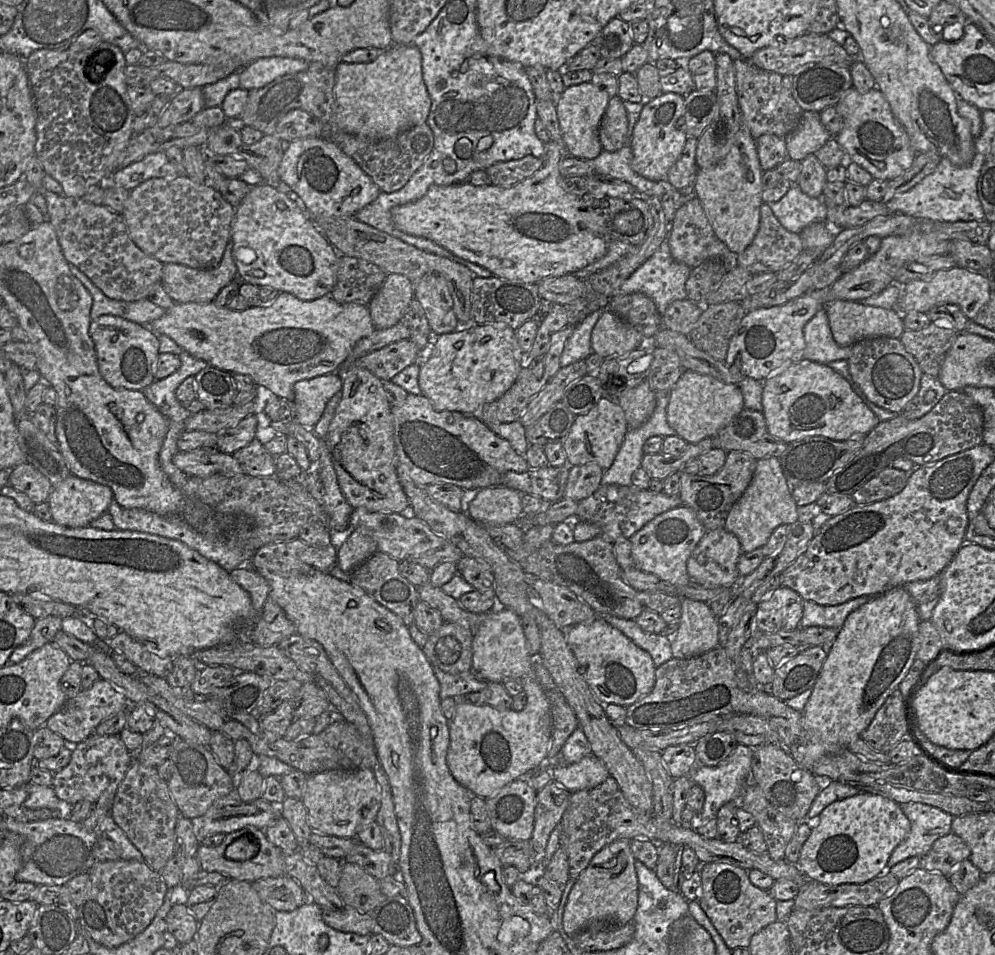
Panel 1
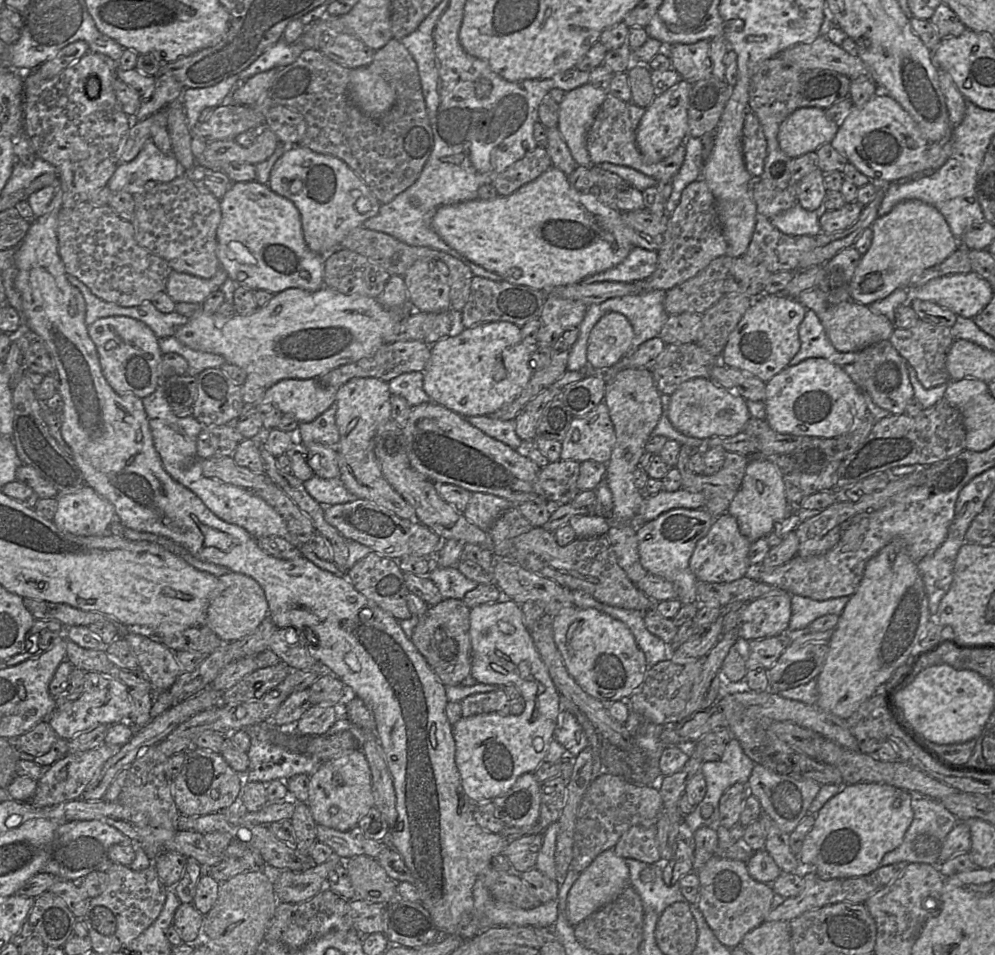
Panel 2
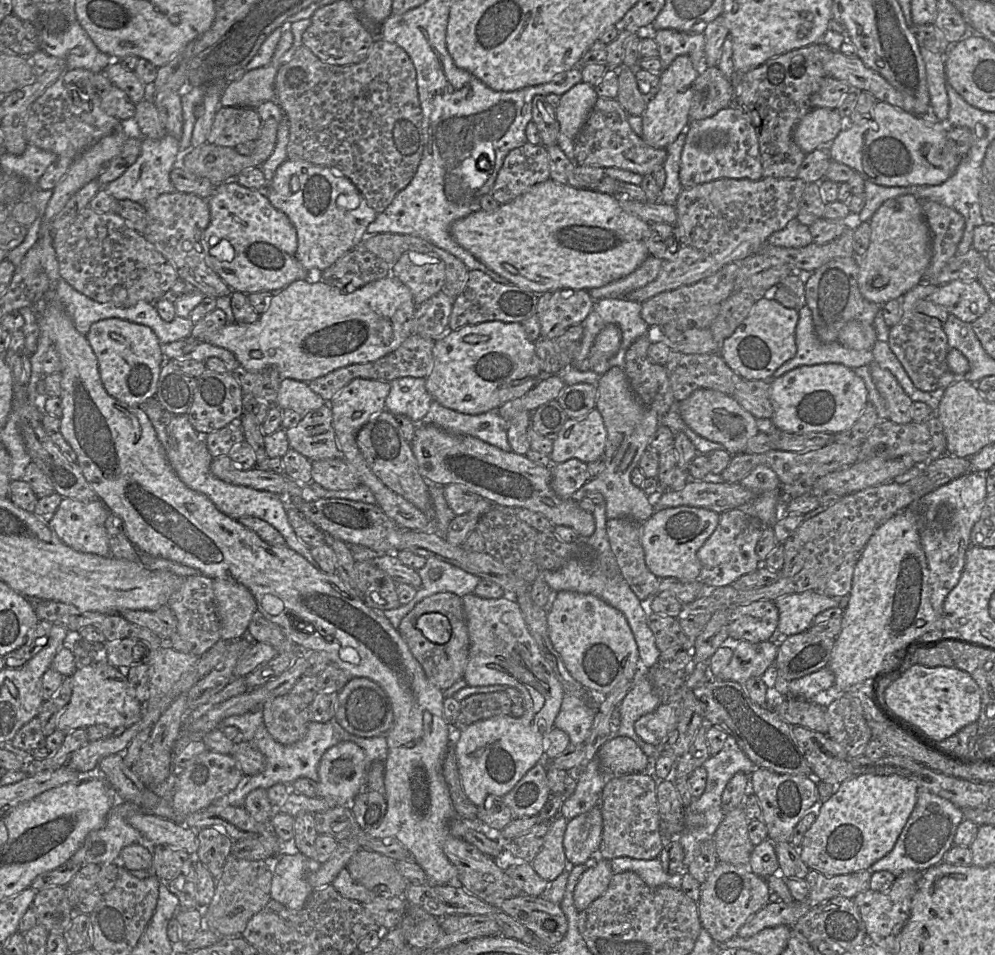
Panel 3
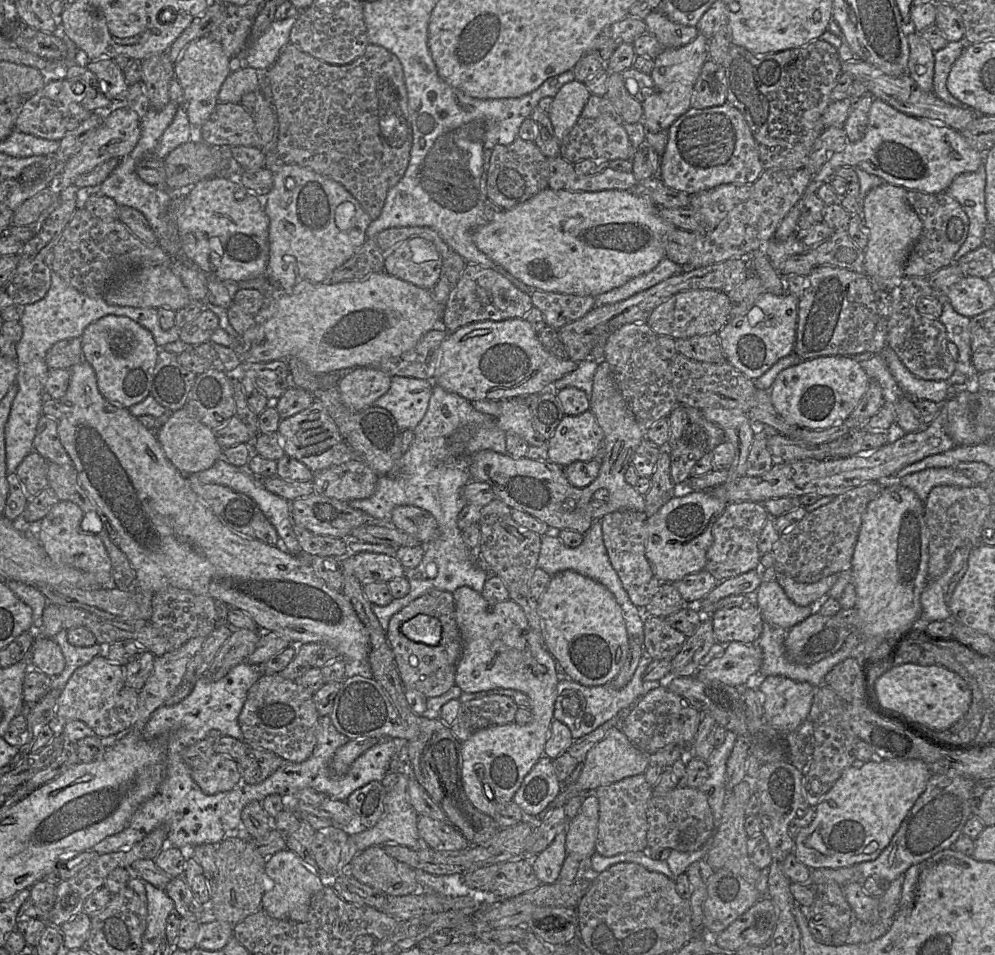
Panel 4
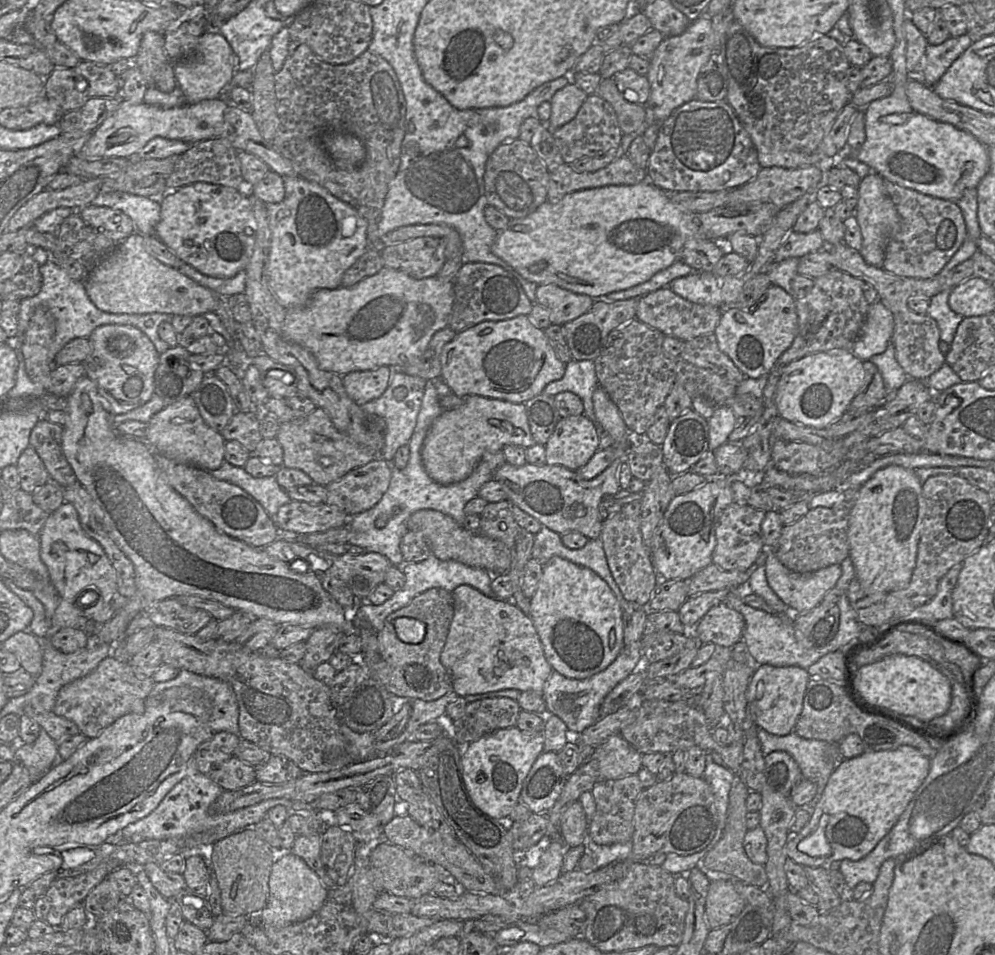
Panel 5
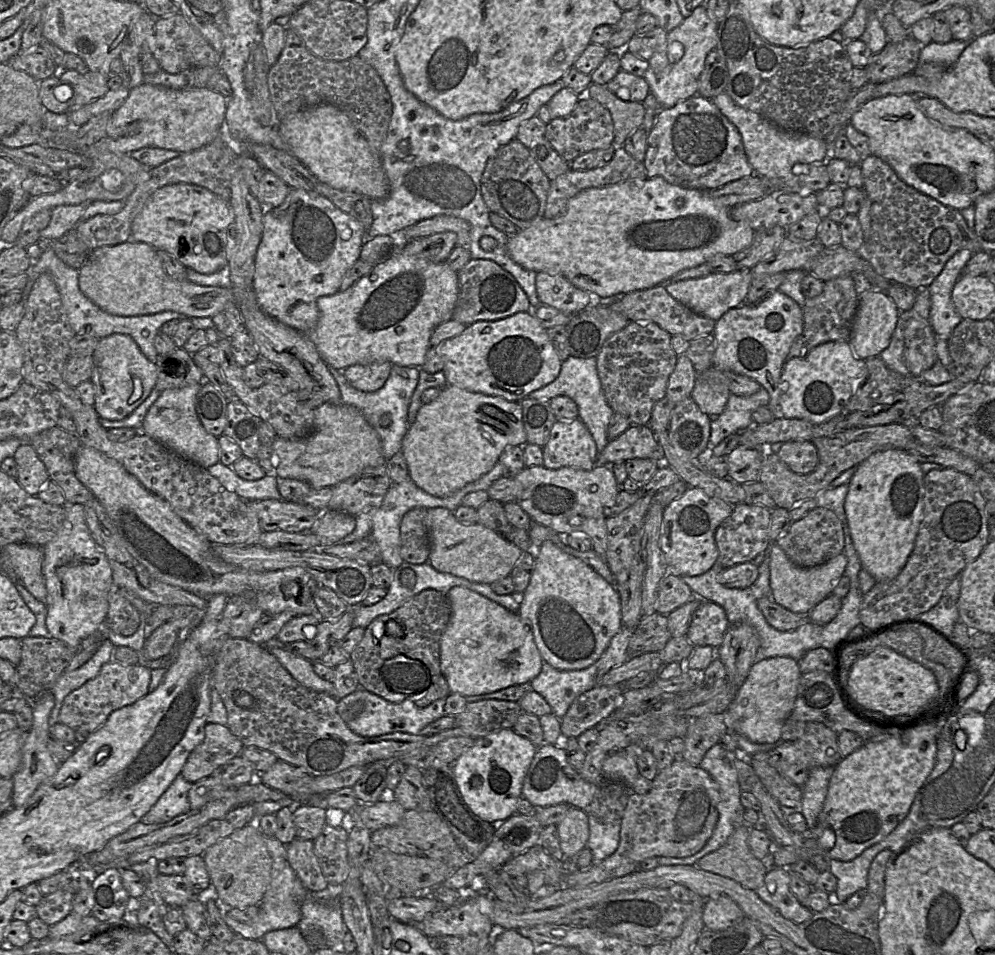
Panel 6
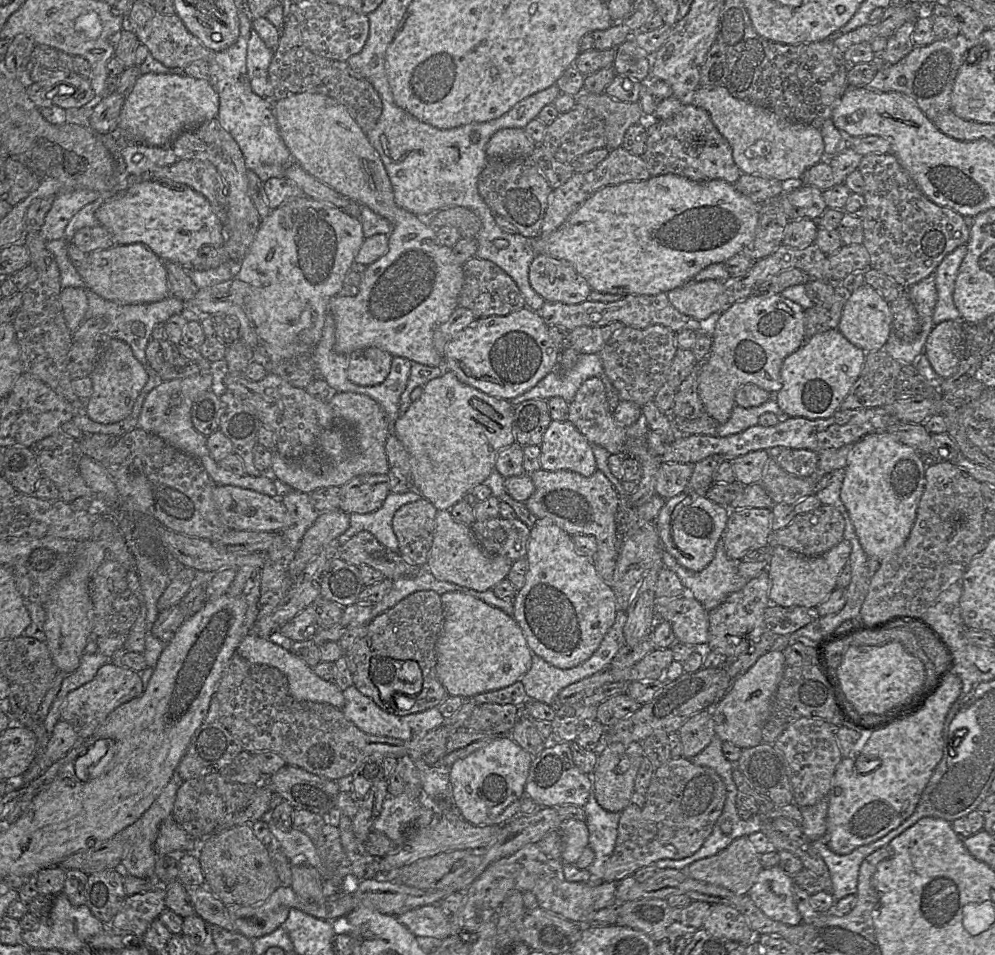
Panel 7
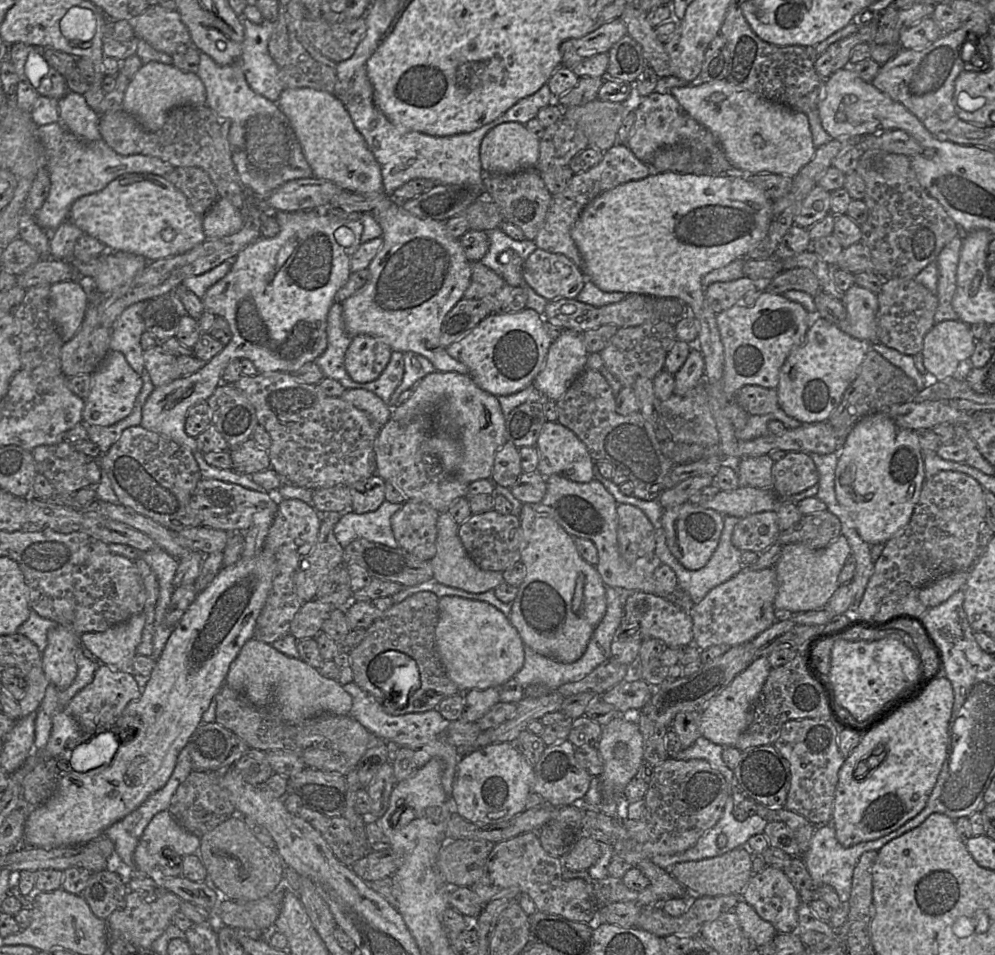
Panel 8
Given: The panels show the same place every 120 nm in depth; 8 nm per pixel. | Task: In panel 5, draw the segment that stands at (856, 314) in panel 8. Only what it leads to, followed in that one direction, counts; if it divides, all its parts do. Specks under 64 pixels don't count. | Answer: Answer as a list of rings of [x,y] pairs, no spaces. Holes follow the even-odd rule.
[[[880,300],[870,304],[860,336],[853,346],[853,354],[867,361],[883,353],[891,342],[893,331],[891,311]]]

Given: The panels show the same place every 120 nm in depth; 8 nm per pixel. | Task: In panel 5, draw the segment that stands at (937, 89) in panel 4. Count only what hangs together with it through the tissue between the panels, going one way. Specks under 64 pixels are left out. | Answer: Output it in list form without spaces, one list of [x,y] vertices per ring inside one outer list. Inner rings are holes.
[[[962,35],[956,38],[950,37],[940,45],[928,44],[923,70],[924,84],[932,88],[972,43],[968,35]]]

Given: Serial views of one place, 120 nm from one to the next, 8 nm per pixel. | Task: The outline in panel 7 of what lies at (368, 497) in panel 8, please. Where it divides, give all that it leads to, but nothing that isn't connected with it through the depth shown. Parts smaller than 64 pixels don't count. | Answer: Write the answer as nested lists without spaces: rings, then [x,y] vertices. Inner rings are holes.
[[[387,474],[360,475],[341,487],[339,509],[347,514],[378,510],[389,494]]]

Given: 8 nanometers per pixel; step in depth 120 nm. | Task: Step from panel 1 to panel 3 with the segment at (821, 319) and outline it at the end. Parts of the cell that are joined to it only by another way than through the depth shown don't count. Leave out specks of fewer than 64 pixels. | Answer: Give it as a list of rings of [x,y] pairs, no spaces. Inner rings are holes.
[[[806,305],[799,309],[796,345],[796,355],[782,364],[774,372],[773,378],[802,365],[839,363],[854,369],[870,365],[874,360],[872,350],[854,350],[839,342],[821,342],[814,330],[811,310]]]

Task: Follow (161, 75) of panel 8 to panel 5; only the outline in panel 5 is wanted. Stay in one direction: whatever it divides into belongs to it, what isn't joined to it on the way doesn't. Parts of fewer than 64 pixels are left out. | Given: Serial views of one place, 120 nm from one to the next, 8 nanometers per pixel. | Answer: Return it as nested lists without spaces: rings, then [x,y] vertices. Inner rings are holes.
[[[225,92],[216,99],[202,100],[174,108],[161,108],[144,102],[125,101],[101,126],[93,132],[77,157],[94,160],[98,158],[128,158],[137,154],[155,137],[177,139],[191,144],[220,138],[224,112],[229,105]]]

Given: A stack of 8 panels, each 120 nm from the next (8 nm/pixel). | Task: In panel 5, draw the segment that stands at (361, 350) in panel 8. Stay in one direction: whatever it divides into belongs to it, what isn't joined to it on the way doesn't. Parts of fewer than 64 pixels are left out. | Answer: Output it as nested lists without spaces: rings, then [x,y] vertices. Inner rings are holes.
[[[381,366],[373,370],[354,371],[342,376],[342,383],[347,395],[357,405],[379,398],[386,390],[393,369]]]

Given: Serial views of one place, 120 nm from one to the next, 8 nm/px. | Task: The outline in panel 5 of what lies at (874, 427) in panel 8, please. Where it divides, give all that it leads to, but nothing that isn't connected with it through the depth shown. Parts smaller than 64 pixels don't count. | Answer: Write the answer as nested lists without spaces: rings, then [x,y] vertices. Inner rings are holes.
[[[889,465],[859,488],[849,518],[848,544],[856,578],[866,596],[908,586],[926,513],[922,486],[915,470]]]

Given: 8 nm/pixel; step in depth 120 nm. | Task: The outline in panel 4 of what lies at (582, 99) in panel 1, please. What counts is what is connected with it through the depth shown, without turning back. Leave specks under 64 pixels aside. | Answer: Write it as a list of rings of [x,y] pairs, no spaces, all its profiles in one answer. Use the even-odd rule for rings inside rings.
[[[576,79],[564,84],[553,98],[549,118],[555,136],[562,141],[581,115],[591,93]]]

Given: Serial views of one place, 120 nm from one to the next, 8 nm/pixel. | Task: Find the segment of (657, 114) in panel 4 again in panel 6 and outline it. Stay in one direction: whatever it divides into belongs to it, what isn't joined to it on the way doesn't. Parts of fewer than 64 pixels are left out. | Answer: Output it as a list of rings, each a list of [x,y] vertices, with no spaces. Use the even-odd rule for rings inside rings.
[[[700,5],[683,22],[667,34],[666,42],[648,60],[644,78],[662,108],[671,108],[678,102],[698,95],[698,79],[704,69],[706,57],[716,49],[717,22],[709,15],[706,6]]]

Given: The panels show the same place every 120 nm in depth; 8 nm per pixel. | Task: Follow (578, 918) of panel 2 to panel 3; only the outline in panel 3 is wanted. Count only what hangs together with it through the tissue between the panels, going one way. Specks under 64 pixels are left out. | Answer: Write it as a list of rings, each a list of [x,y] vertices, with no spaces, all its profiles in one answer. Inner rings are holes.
[[[598,857],[589,864],[573,894],[574,905],[578,912],[585,910],[593,901],[604,894],[613,874],[609,860]]]

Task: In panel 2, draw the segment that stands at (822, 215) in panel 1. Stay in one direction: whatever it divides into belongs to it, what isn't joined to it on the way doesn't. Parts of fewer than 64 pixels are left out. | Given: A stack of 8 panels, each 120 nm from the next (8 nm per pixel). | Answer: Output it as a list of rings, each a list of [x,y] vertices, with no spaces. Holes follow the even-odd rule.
[[[797,202],[785,212],[774,216],[771,221],[784,234],[816,237],[821,233],[820,217],[824,212],[824,208],[808,211]]]

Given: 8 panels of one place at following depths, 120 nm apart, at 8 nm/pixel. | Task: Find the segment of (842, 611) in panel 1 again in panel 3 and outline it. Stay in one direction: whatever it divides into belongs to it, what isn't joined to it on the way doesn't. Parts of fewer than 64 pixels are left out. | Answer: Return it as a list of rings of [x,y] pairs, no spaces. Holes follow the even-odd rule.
[[[813,590],[779,597],[774,601],[779,611],[777,632],[790,636],[807,631],[816,615],[829,608],[845,610],[848,602],[849,595],[832,597]]]

